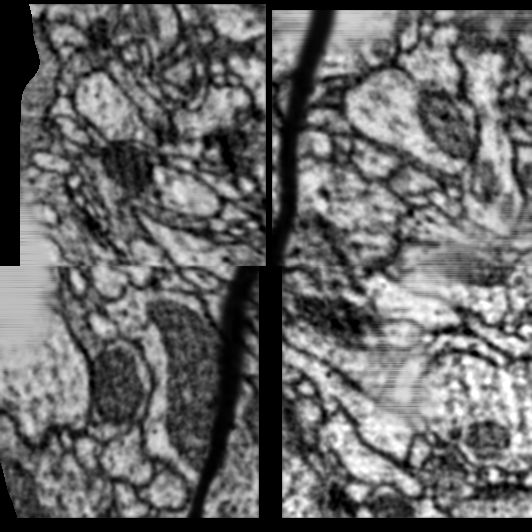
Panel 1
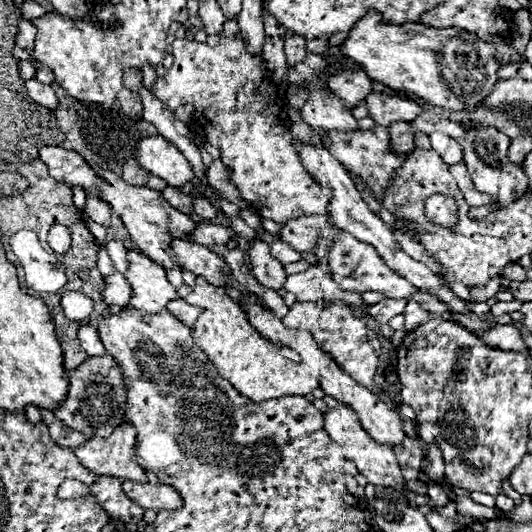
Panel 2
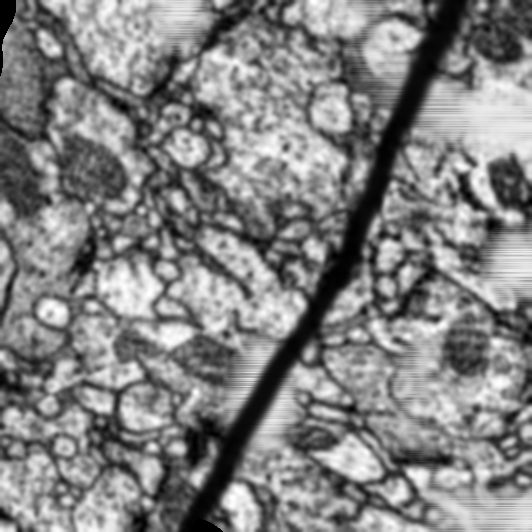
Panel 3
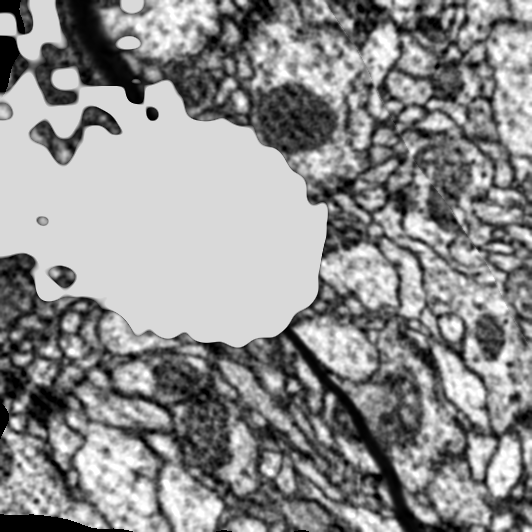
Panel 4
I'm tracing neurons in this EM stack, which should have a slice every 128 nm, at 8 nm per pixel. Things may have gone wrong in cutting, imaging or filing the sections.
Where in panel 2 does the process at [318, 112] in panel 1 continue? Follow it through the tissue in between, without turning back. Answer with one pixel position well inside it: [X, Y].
[351, 87]

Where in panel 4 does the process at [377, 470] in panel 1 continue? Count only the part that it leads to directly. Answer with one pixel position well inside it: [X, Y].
[344, 348]

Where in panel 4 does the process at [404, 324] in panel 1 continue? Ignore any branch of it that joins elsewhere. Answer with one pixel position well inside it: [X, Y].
[452, 329]

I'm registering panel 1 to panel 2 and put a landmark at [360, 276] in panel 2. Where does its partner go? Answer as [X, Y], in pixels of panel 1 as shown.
[375, 294]

